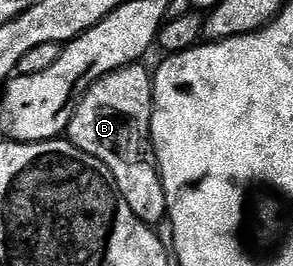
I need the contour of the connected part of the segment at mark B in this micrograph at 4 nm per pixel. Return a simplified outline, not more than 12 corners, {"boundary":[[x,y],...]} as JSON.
{"boundary":[[153,75],[102,76],[66,138],[110,168],[155,228],[168,205],[152,147]]}

